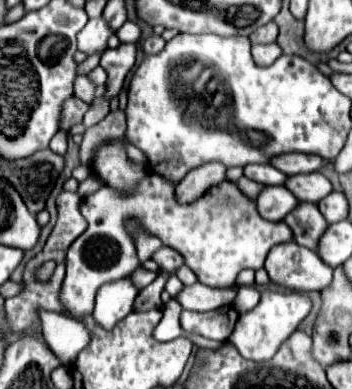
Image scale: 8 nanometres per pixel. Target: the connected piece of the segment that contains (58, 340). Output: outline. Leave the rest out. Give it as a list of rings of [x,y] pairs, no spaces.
[[[43,312],[43,338],[47,342],[47,346],[53,350],[53,354],[59,358],[59,362],[63,366],[69,366],[77,352],[81,348],[85,348],[89,344],[89,332],[83,328],[83,324],[79,324],[77,320],[71,320],[67,316],[61,316],[61,314],[55,314],[55,312]]]

